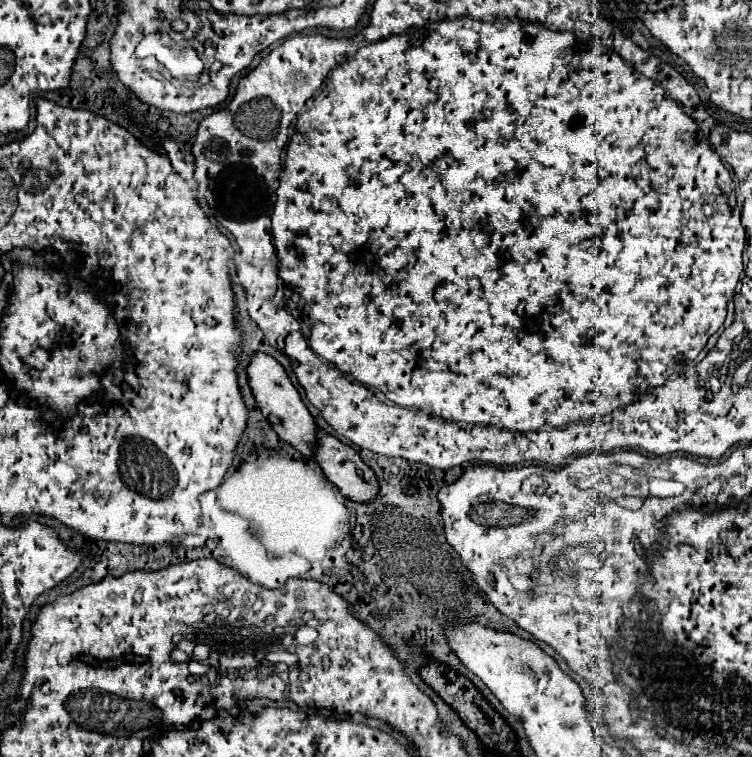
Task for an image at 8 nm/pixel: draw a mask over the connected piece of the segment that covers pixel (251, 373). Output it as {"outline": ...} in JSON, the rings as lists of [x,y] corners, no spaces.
{"outline":[[[254,354],[254,358],[250,360],[248,366],[248,384],[256,396],[256,402],[262,410],[262,414],[266,416],[266,420],[272,424],[274,432],[288,442],[292,448],[296,448],[302,456],[312,458],[318,450],[318,438],[316,438],[316,422],[310,416],[306,404],[302,402],[298,390],[292,386],[292,382],[288,380],[284,368],[280,366],[280,362],[276,362],[272,356],[268,354]]]}

